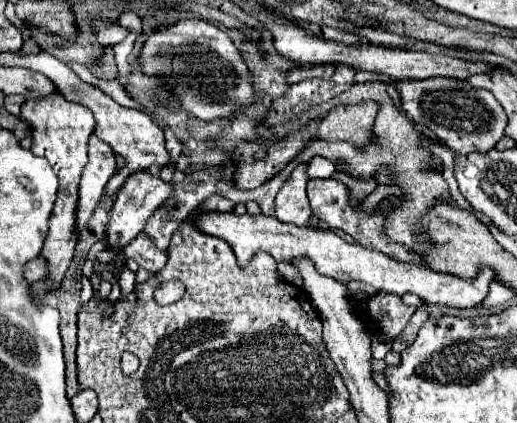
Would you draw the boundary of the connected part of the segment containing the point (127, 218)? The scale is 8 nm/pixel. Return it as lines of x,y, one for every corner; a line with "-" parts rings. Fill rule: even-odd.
141,169
135,175
129,175
125,185
119,189
113,209
111,209
111,219
109,219
109,229
107,229
109,249
121,251
123,245
127,245
131,239
135,239
137,233
141,233
145,229
145,223
155,213
155,209
159,209
159,205
163,205
169,197
173,197
173,193
175,193
173,183
165,183
161,177
151,175
147,169

